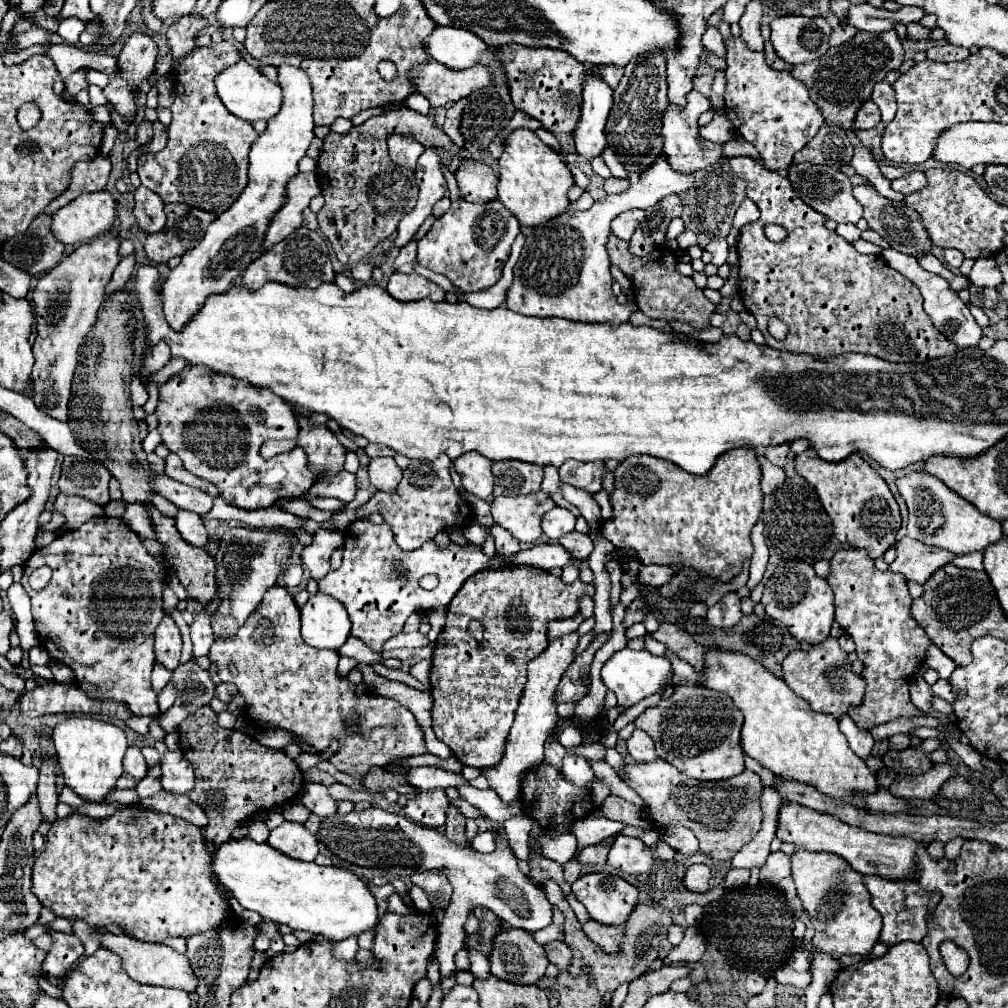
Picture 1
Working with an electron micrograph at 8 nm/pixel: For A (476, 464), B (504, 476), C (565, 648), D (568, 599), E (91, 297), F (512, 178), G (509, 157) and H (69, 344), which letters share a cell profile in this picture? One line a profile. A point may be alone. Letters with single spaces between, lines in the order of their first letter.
A
B
C
D
E H
F G

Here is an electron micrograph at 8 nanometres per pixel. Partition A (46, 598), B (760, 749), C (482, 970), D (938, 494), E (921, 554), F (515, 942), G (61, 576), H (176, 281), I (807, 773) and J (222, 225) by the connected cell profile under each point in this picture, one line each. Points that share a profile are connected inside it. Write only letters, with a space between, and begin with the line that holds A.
A G
B I
C
D
E
F
H J

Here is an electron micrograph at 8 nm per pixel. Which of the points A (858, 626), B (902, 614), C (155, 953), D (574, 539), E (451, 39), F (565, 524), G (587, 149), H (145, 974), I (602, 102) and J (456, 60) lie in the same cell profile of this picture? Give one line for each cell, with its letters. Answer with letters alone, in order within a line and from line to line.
A B
C H
D
E J
F
G I

